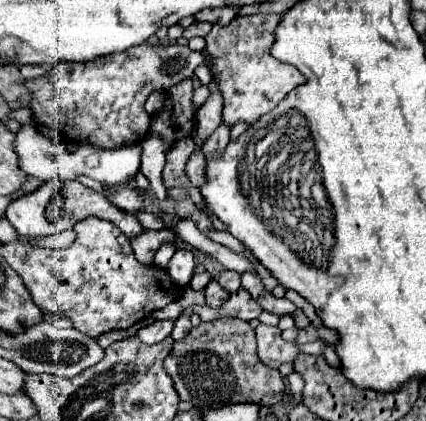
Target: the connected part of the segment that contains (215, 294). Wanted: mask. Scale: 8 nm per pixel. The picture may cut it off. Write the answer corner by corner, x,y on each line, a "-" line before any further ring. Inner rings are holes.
212,279
212,281
208,283
208,287
204,289
204,295
206,295
206,303
208,303
208,305
222,305
222,303
230,297
228,291
222,289
216,279

